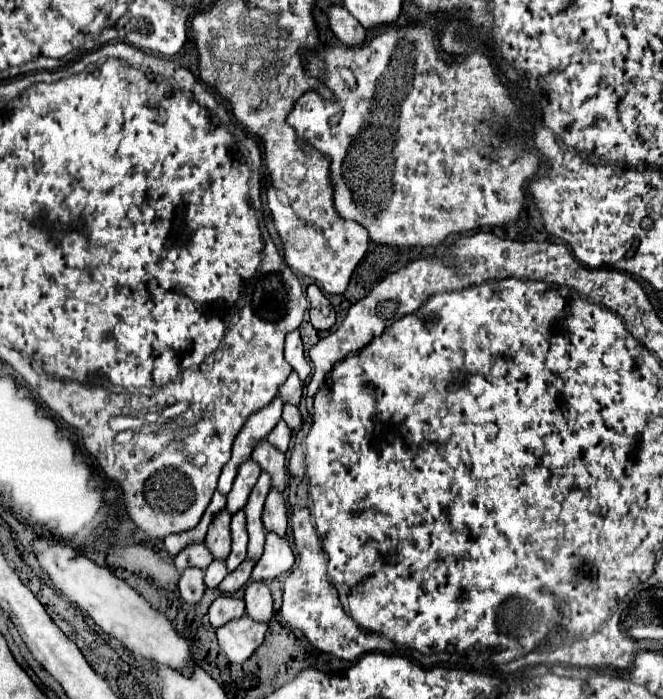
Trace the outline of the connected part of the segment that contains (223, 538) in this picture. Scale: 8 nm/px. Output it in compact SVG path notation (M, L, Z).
M222 511L210 525L208 535L206 535L206 547L210 549L214 559L224 561L230 555L230 515L228 511Z

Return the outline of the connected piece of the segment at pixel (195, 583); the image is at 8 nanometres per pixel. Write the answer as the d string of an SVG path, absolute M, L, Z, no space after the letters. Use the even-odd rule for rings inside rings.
M186 569L180 577L180 583L178 583L178 589L180 589L180 597L194 605L202 599L204 595L204 571L202 569Z

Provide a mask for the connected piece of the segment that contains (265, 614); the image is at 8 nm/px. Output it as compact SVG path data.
M264 581L250 583L246 587L246 615L258 623L268 623L272 617L272 595Z

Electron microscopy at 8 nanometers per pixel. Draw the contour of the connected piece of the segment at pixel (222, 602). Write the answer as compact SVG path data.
M222 595L218 597L212 605L210 605L210 611L208 611L208 617L210 617L210 623L212 627L220 627L220 625L226 625L228 621L232 619L240 619L244 615L244 601L238 599L238 597L232 597L232 595Z

